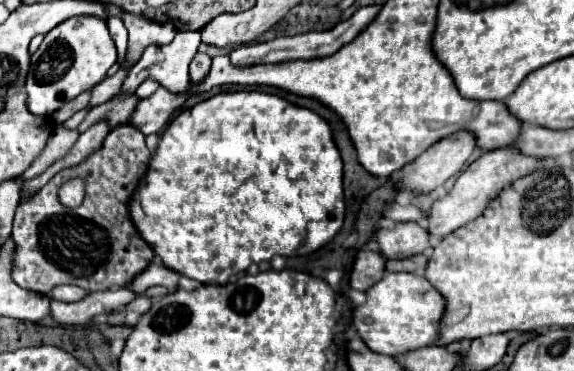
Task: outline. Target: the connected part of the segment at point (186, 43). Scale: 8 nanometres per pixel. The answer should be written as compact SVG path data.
M179 31L176 34L176 38L168 46L148 46L144 50L144 56L138 60L138 64L130 70L128 78L124 80L122 92L134 92L146 78L154 78L160 86L164 86L170 92L184 92L184 90L188 90L190 88L189 65L200 44L200 32Z

